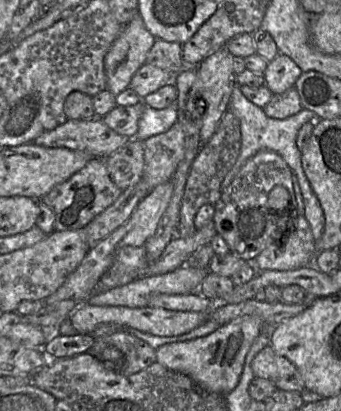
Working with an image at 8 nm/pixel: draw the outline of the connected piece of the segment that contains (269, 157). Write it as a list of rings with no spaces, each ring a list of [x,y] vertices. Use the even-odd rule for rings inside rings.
[[[262,150],[250,157],[231,184],[223,189],[221,199],[216,203],[214,222],[218,234],[224,237],[233,254],[254,262],[269,245],[287,237],[287,223],[293,225],[298,218],[294,177],[282,156],[271,150]],[[277,185],[285,186],[290,192],[287,208],[275,210],[269,204],[270,193]]]

